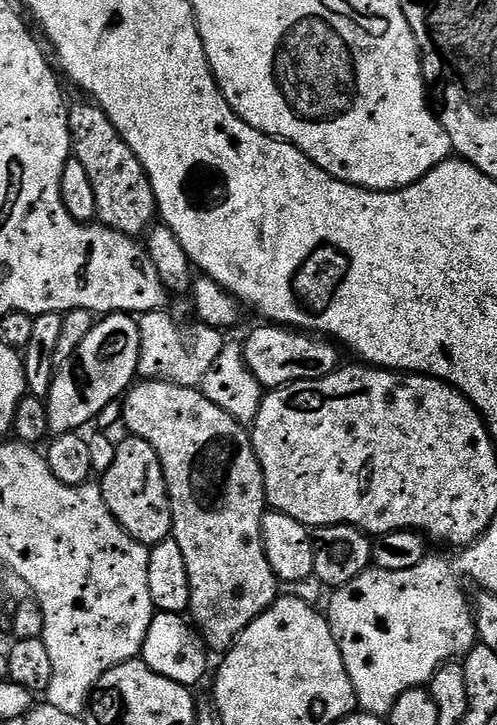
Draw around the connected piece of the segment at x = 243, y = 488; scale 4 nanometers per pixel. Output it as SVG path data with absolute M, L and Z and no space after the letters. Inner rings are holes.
M141 379L122 400L122 424L133 436L154 446L172 503L172 535L186 558L190 574L191 623L213 653L227 653L236 639L278 599L278 581L262 542L262 518L266 511L264 475L252 448L249 429L206 398L200 388L187 388L170 380Z

